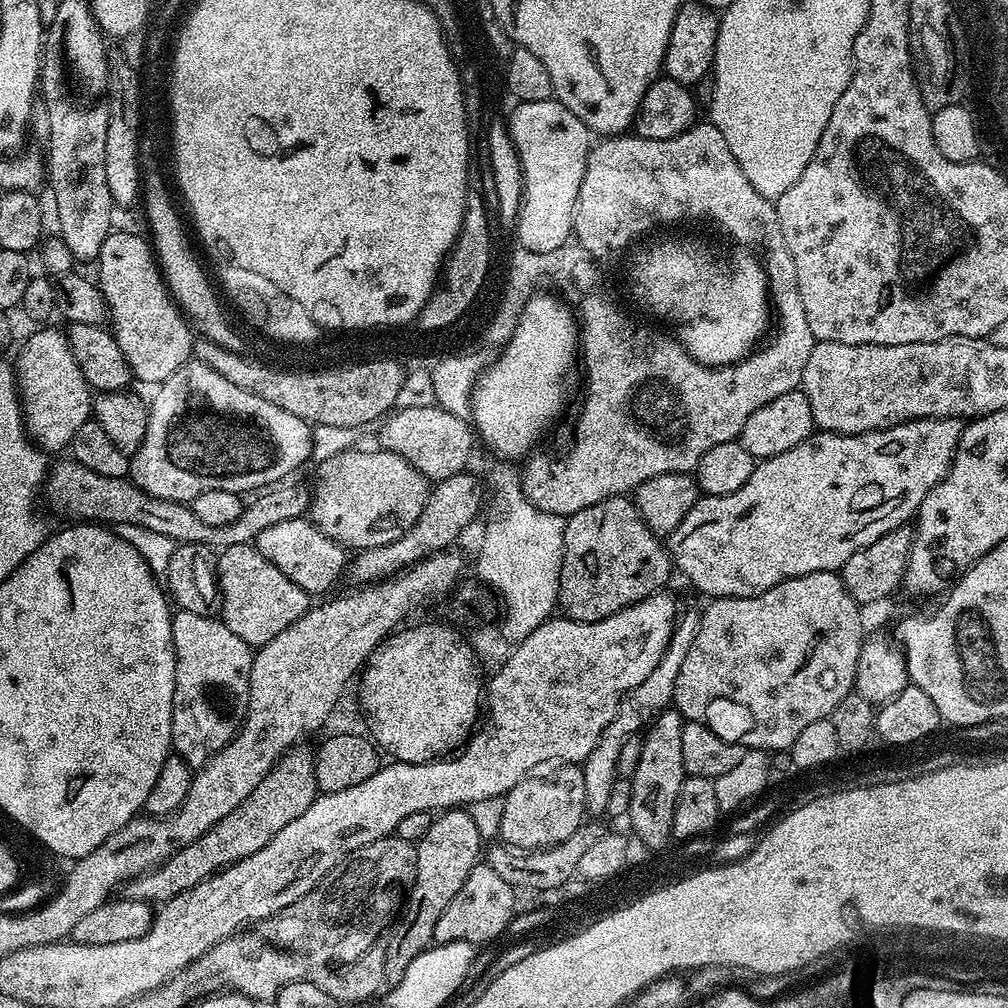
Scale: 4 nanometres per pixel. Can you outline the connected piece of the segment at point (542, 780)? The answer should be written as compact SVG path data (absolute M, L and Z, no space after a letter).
M564 762L548 771L552 770L545 776L533 774L526 777L503 797L499 836L503 843L523 848L553 848L569 840L585 822L588 791L583 767Z

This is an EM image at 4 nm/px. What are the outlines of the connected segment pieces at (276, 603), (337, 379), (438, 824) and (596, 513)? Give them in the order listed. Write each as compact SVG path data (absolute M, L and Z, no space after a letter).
M255 543L235 544L223 549L216 560L218 599L224 625L242 642L259 646L282 634L288 626L308 613L309 593L298 586L257 550Z
M205 338L197 339L194 344L194 358L198 362L210 366L210 370L218 370L224 378L230 378L234 386L242 386L244 390L266 398L266 402L282 406L282 410L290 410L290 414L313 426L360 428L371 420L379 421L397 407L396 399L404 388L404 372L396 358L370 358L366 364L348 362L339 371L332 372L325 366L318 367L317 372L283 372L280 368L267 368L244 355Z
M448 810L437 815L430 830L418 841L416 883L407 893L402 919L395 929L394 939L390 944L391 951L384 960L384 974L389 985L399 983L410 962L429 949L433 943L434 926L438 926L442 910L446 910L446 906L454 902L454 894L462 890L462 882L470 878L470 870L474 870L474 866L481 859L480 828L468 812L471 811Z
M627 495L611 496L602 502L594 502L594 506L586 506L586 510L578 510L573 516L567 517L564 526L564 562L560 571L560 598L558 601L559 607L564 608L563 615L570 620L581 620L581 622L594 622L606 618L610 614L614 614L618 610L622 610L626 606L636 604L642 598L651 596L653 592L663 589L664 584L671 578L674 573L674 561L670 555L669 549L660 545L661 537L653 532L644 522L644 517L641 516L639 508L636 507L635 499L629 498Z

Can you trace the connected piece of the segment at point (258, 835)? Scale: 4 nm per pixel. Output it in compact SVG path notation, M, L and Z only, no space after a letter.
M297 746L285 754L266 774L250 794L226 818L222 818L210 831L202 834L190 846L179 848L166 863L143 872L123 885L122 892L127 899L147 901L152 906L165 904L179 892L190 890L230 864L237 864L242 858L262 850L282 826L294 822L298 814L314 803L318 795L316 786L316 758L311 751L303 752Z

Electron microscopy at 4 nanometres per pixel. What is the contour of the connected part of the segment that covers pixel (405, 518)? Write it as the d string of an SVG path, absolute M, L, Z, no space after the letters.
M375 451L340 452L322 461L320 493L310 500L311 519L330 538L352 550L382 546L402 538L422 518L430 495L428 477L409 460L393 452Z

